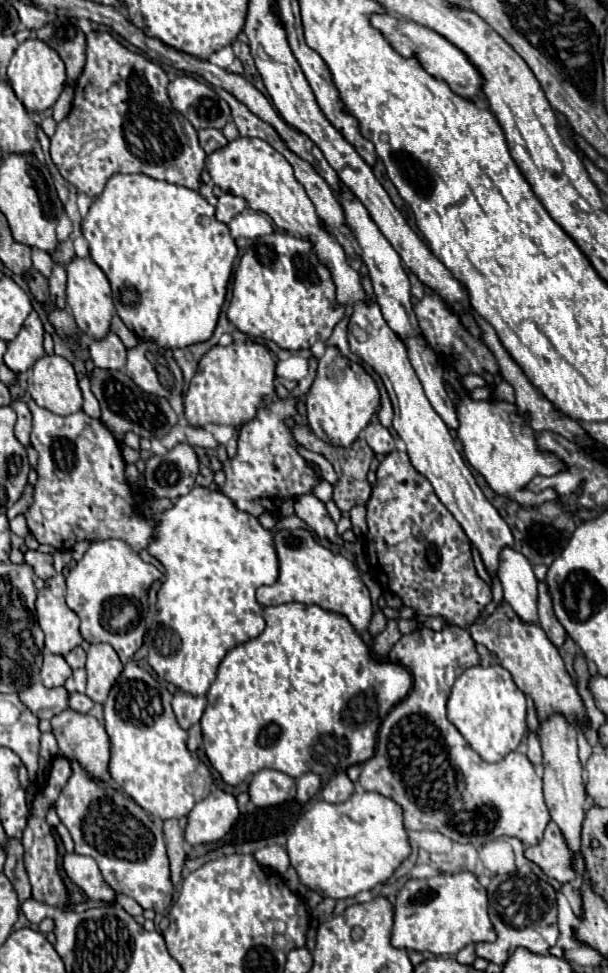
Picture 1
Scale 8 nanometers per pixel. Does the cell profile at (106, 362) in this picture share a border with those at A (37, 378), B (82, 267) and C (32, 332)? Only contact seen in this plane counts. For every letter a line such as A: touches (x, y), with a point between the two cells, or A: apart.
A: apart
B: touches (98, 338)
C: apart

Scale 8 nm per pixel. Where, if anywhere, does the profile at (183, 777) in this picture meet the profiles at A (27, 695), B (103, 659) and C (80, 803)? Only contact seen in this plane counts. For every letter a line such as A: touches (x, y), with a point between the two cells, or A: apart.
A: apart
B: touches (113, 685)
C: touches (136, 802)

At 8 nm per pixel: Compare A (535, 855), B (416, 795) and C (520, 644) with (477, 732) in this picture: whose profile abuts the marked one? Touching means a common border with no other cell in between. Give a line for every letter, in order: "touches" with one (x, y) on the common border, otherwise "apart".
A: apart
B: touches (460, 731)
C: touches (512, 678)

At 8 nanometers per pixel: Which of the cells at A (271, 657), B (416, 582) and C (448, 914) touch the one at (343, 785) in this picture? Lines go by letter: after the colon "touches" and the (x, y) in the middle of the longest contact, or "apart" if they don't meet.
A: touches (334, 776)
B: apart
C: apart

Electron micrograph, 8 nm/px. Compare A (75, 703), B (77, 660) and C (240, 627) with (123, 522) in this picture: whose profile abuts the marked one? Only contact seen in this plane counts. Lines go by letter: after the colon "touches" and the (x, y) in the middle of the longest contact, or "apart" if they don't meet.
A: apart
B: apart
C: touches (153, 533)

